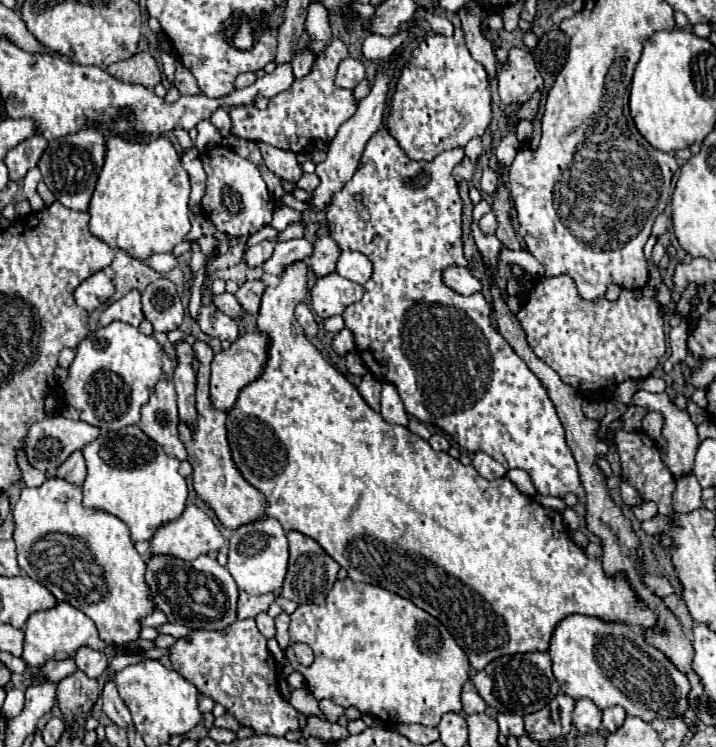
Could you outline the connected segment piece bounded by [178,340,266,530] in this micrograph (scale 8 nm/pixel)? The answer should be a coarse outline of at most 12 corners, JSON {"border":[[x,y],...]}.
{"border":[[196,340],[194,430],[178,426],[194,490],[234,530],[266,500],[238,474],[226,412],[208,398],[212,348]]}

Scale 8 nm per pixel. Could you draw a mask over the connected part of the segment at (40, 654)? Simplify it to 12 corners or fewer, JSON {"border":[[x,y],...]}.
{"border":[[58,602],[28,618],[22,658],[30,668],[74,658],[98,636],[84,612]]}

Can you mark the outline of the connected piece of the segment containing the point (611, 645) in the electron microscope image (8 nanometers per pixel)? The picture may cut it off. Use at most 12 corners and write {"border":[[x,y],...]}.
{"border":[[572,614],[560,690],[646,722],[690,710],[686,674],[634,626]]}

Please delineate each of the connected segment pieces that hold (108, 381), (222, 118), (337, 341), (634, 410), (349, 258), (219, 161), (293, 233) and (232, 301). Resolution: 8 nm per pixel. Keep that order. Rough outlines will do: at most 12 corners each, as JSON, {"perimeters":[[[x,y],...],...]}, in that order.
{"perimeters":[[[126,322],[90,332],[62,384],[100,430],[140,420],[162,346]],[[226,108],[214,110],[210,122],[230,134],[230,116]],[[352,330],[338,332],[332,346],[338,354],[354,352]],[[630,404],[622,414],[630,432],[640,430],[644,408]],[[342,252],[336,272],[356,284],[372,276],[360,252]],[[226,146],[202,154],[204,216],[248,238],[276,202],[258,168]],[[292,222],[278,234],[278,242],[302,238],[304,224]],[[232,294],[214,296],[214,302],[232,320],[242,320],[244,310]]]}

